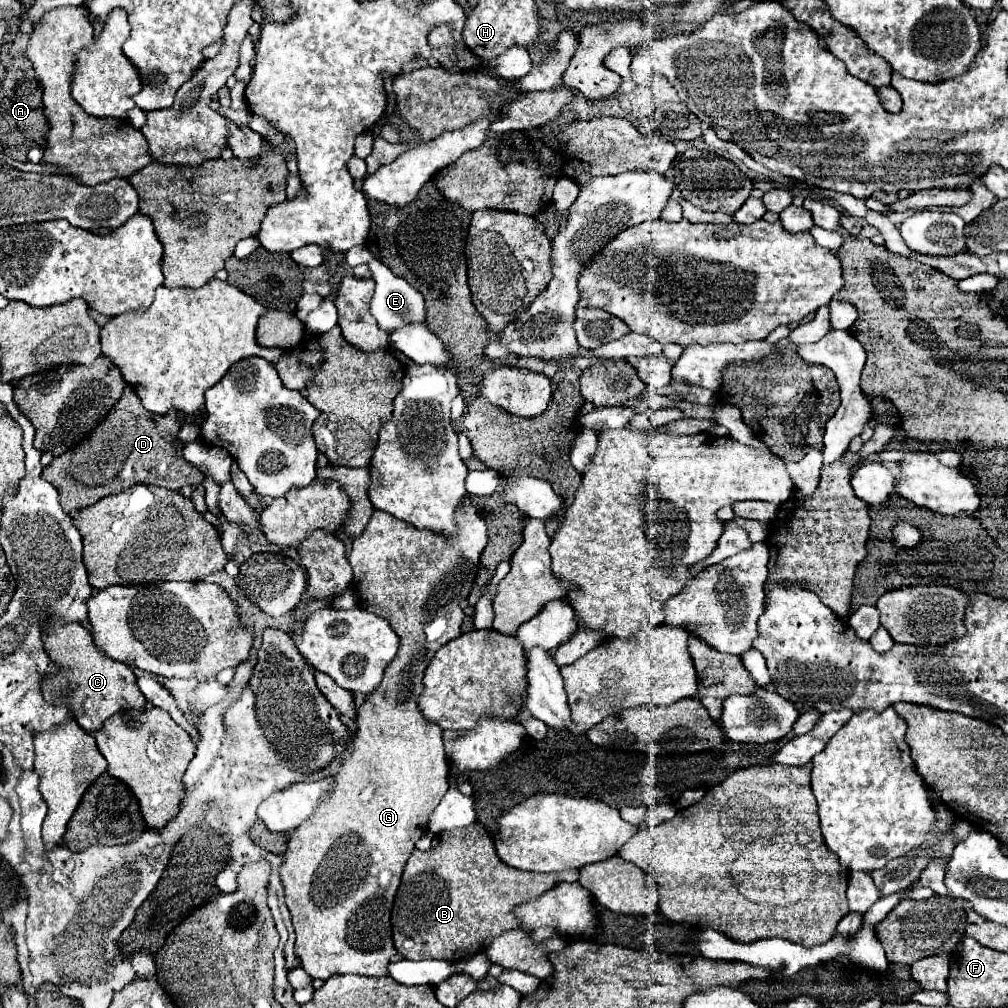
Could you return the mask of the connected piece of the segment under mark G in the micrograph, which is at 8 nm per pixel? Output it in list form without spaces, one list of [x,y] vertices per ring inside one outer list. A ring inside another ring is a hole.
[[[465,501],[465,507],[459,505],[455,511],[455,523],[457,523],[457,537],[455,539],[445,539],[439,537],[431,531],[419,531],[413,525],[407,525],[405,521],[397,521],[393,515],[385,513],[385,511],[375,511],[371,521],[367,523],[367,527],[363,529],[363,533],[353,539],[353,549],[349,553],[349,563],[353,567],[353,589],[359,593],[359,605],[383,619],[389,621],[389,625],[393,627],[393,631],[399,635],[399,653],[395,657],[395,661],[391,661],[391,665],[385,669],[383,681],[379,685],[379,689],[375,689],[375,693],[371,693],[367,697],[367,701],[357,709],[357,735],[353,741],[353,753],[347,761],[343,761],[343,765],[339,767],[339,773],[335,775],[335,789],[333,793],[327,797],[327,801],[323,801],[319,805],[319,809],[299,827],[289,835],[289,843],[287,843],[287,851],[283,853],[283,863],[279,867],[279,877],[285,889],[285,905],[289,907],[291,913],[291,921],[293,921],[293,929],[297,933],[297,941],[295,941],[295,955],[301,961],[301,967],[313,977],[313,979],[327,979],[331,975],[337,973],[357,973],[357,975],[367,975],[367,977],[379,977],[379,975],[387,975],[387,963],[391,961],[391,957],[395,955],[395,947],[391,941],[391,925],[389,925],[389,917],[391,917],[391,907],[393,907],[393,897],[397,893],[397,887],[401,883],[401,873],[403,867],[407,863],[407,859],[411,857],[417,839],[421,839],[425,835],[427,821],[429,821],[429,813],[439,805],[439,801],[443,799],[443,795],[449,789],[447,783],[447,775],[449,775],[449,767],[447,767],[447,759],[445,759],[445,749],[443,749],[443,739],[441,733],[443,729],[433,723],[427,721],[423,717],[423,713],[417,707],[417,699],[423,693],[423,673],[427,669],[427,665],[431,663],[431,659],[435,657],[437,649],[443,647],[447,641],[455,639],[461,635],[461,623],[463,623],[463,609],[461,603],[465,603],[465,599],[469,597],[471,585],[473,585],[473,577],[475,571],[479,567],[479,555],[487,545],[487,525],[485,521],[477,515],[477,509],[471,501]]]

